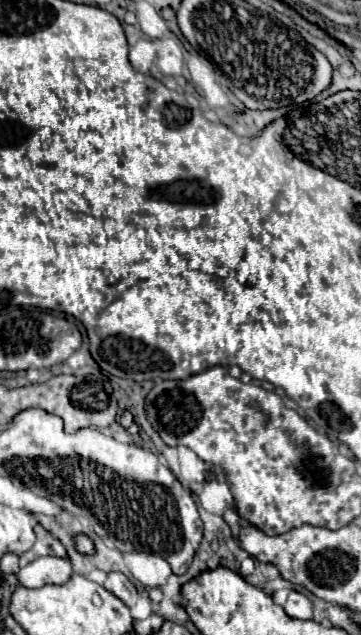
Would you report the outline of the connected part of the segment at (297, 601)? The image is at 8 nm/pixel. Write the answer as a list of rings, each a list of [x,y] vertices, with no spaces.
[[[290,591],[286,603],[284,603],[284,611],[286,615],[294,617],[294,619],[312,619],[312,603],[308,601],[306,595],[298,593],[298,591]]]

